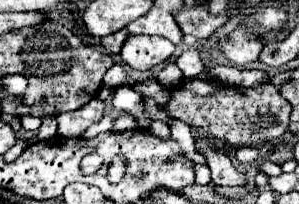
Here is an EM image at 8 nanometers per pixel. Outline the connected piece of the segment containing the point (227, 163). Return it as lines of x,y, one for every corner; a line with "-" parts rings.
194,135
195,147
205,155
207,165
211,169
211,179
215,185
245,185
247,175
233,167
223,144
217,144
209,135

